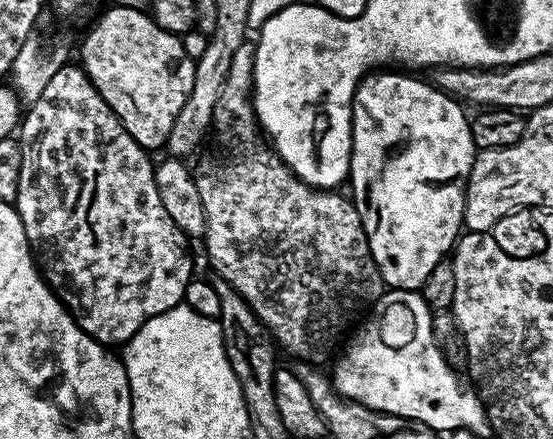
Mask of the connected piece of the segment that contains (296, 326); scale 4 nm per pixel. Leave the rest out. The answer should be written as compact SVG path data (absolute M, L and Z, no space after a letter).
M247 42L240 45L235 56L232 57L232 66L228 69L228 78L224 82L224 90L220 90L220 102L216 102L213 135L222 139L226 147L226 153L219 160L210 160L196 168L194 177L196 186L199 187L200 200L203 202L203 210L206 215L206 232L204 243L212 269L218 276L235 288L237 293L248 301L249 306L257 315L259 321L266 326L275 343L290 353L297 354L297 359L309 359L309 354L324 353L340 336L340 334L363 312L369 311L371 306L377 303L379 297L386 291L379 268L371 254L370 243L366 238L366 231L362 225L362 219L358 213L358 206L353 199L341 196L341 191L314 188L306 184L292 169L279 158L278 153L264 139L264 133L258 123L258 115L254 113L254 44Z

